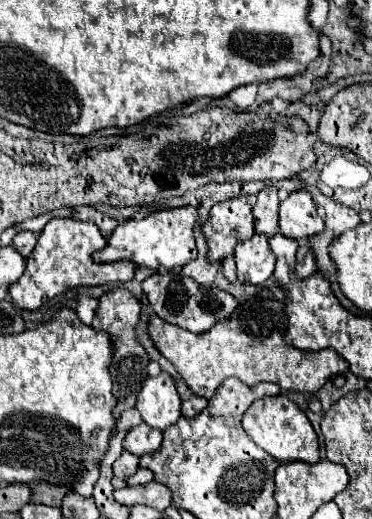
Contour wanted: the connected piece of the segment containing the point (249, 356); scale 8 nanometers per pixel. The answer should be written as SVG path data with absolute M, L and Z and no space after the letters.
M242 301L242 311L234 311L230 319L216 323L206 333L192 333L152 315L150 337L160 353L174 363L186 385L200 397L212 399L228 377L244 379L246 385L272 381L286 391L302 391L314 395L332 375L346 373L348 363L334 349L302 351L284 341L288 315L284 301Z

